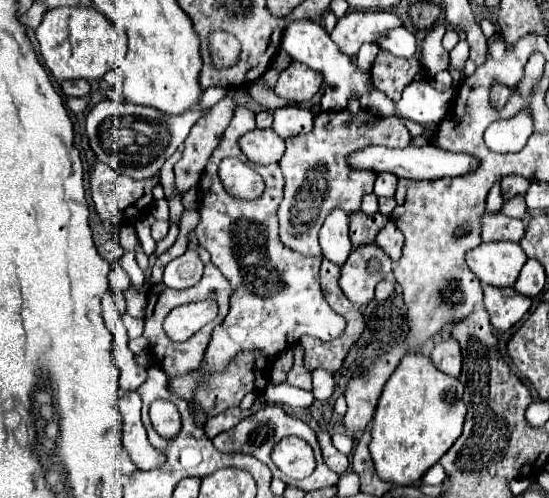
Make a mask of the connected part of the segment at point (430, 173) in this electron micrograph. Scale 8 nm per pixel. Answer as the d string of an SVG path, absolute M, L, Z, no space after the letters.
M368 146L366 150L360 150L358 154L350 154L350 164L366 170L378 170L378 172L392 172L398 178L412 178L412 180L436 180L444 176L466 176L474 172L480 164L478 158L470 154L454 154L446 152L438 146L406 146L406 148L382 148L382 146Z

